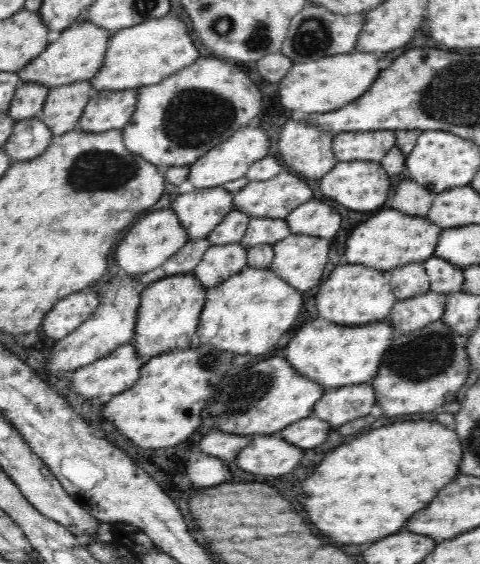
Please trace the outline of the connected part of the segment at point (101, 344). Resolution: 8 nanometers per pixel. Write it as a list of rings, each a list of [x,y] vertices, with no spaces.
[[[125,274],[117,275],[109,283],[99,289],[99,303],[97,309],[71,335],[53,343],[45,369],[51,377],[63,377],[65,373],[71,375],[99,358],[105,358],[120,345],[133,342],[135,324],[141,291],[138,291],[138,281]]]

